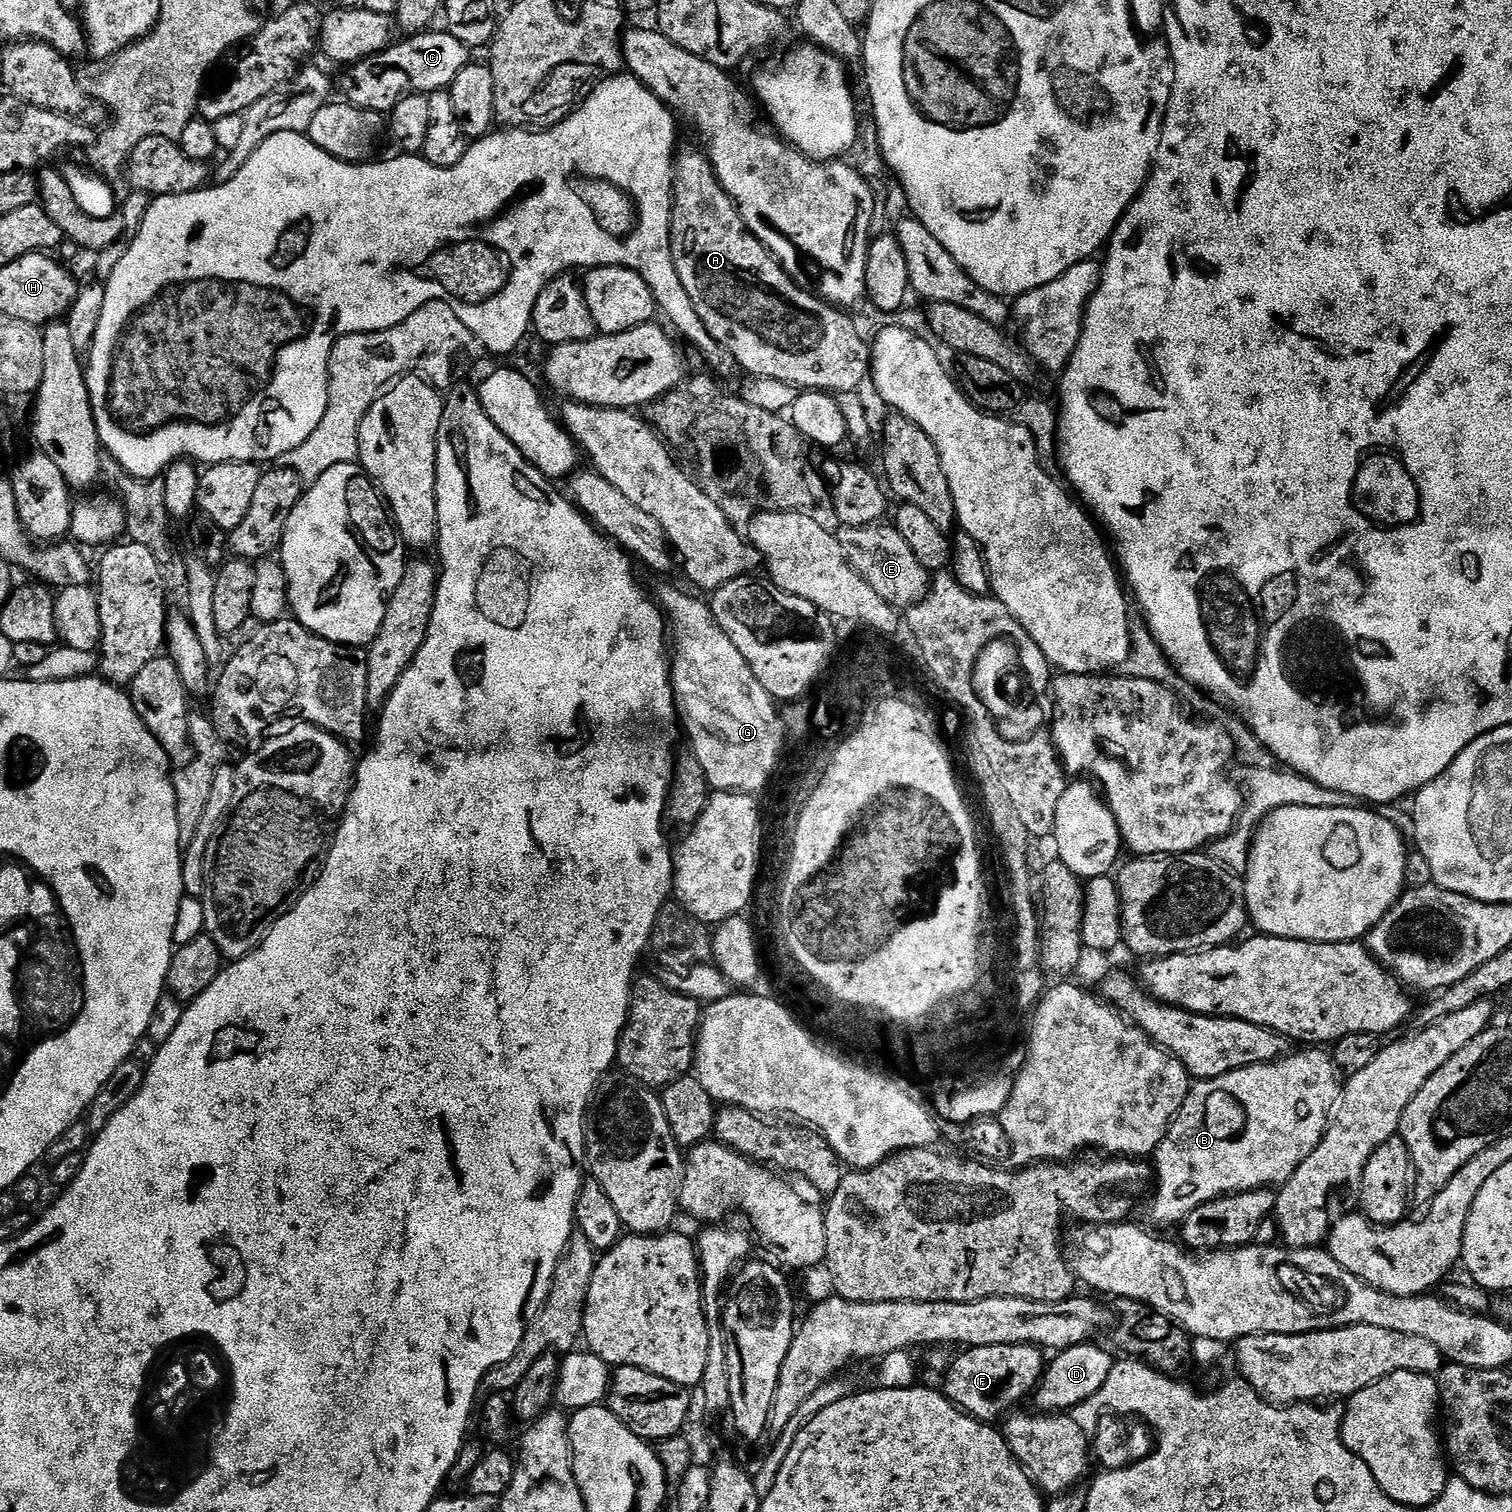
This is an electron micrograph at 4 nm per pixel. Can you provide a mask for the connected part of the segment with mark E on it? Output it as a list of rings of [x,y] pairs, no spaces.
[[[877,522],[867,524],[864,528],[841,527],[840,532],[835,533],[835,538],[852,569],[870,584],[878,598],[897,610],[907,610],[927,592],[930,573],[922,566],[922,562],[918,562],[918,558],[914,558],[914,550],[910,550],[906,538],[898,534],[896,527],[888,525],[887,528],[886,525],[887,523]]]

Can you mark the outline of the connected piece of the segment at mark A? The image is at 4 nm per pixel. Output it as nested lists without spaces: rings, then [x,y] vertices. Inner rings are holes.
[[[681,151],[674,160],[672,170],[672,261],[678,270],[678,278],[682,278],[682,286],[686,289],[686,294],[690,294],[690,302],[694,302],[694,310],[698,310],[698,318],[702,318],[708,333],[732,355],[733,361],[739,367],[741,364],[745,368],[748,376],[774,378],[791,384],[797,390],[815,390],[829,394],[857,391],[861,387],[859,384],[863,380],[865,383],[870,376],[870,348],[862,338],[858,338],[851,315],[847,311],[827,304],[809,289],[800,287],[788,277],[786,270],[773,258],[772,253],[762,246],[762,242],[758,242],[756,235],[746,226],[746,222],[740,217],[740,210],[736,207],[736,203],[730,199],[724,187],[718,182],[707,156],[703,151],[695,151],[684,153]]]

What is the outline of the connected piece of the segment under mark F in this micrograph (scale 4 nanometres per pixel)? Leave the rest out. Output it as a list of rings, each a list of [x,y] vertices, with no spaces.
[[[1035,1344],[978,1346],[977,1348],[964,1348],[961,1353],[957,1360],[955,1357],[949,1363],[946,1371],[943,1373],[944,1385],[942,1385],[942,1391],[961,1412],[972,1416],[976,1420],[983,1420],[985,1422],[996,1422],[996,1419],[999,1421],[1005,1414],[1011,1413],[1019,1405],[1016,1403],[1028,1391],[1029,1395],[1039,1385],[1046,1367],[1045,1353],[1037,1348]]]

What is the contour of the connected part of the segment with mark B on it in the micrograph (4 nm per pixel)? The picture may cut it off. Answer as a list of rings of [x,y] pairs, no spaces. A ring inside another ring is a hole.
[[[1308,1046],[1300,1051],[1304,1052],[1294,1053],[1295,1051],[1293,1051],[1291,1054],[1285,1054],[1280,1059],[1271,1060],[1265,1064],[1251,1064],[1245,1068],[1222,1074],[1218,1078],[1196,1080],[1189,1087],[1184,1105],[1180,1107],[1178,1114],[1168,1125],[1168,1133],[1162,1138],[1162,1142],[1156,1147],[1154,1153],[1154,1161],[1156,1160],[1156,1168],[1154,1164],[1154,1192],[1156,1188],[1156,1197],[1152,1200],[1152,1216],[1158,1223],[1176,1226],[1183,1222],[1198,1206],[1211,1200],[1218,1200],[1222,1196],[1233,1196],[1236,1192],[1249,1192],[1255,1188],[1283,1185],[1284,1181],[1294,1174],[1294,1170],[1298,1170],[1301,1162],[1316,1149],[1318,1142],[1324,1137],[1324,1130],[1332,1115],[1332,1110],[1338,1103],[1342,1084],[1339,1079],[1336,1081],[1338,1069],[1327,1051],[1316,1046]]]

